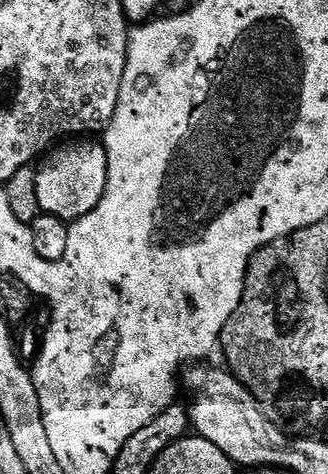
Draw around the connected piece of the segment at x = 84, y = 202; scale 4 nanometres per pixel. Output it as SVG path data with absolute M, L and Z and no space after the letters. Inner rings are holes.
M72 139L55 146L39 162L37 201L40 213L71 223L90 215L106 191L108 164L103 144L96 139ZM45 160L45 161L44 161ZM44 161L44 162L43 162ZM41 164L41 165L40 165Z

